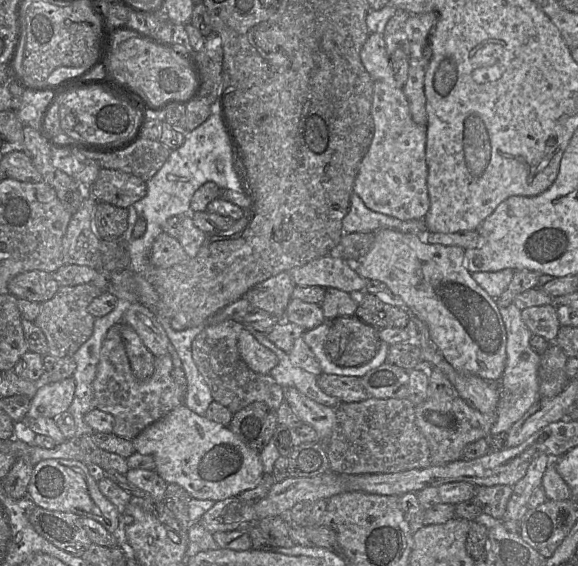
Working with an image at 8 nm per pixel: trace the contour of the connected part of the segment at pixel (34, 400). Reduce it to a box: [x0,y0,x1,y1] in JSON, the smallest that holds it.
[28,377,76,419]

